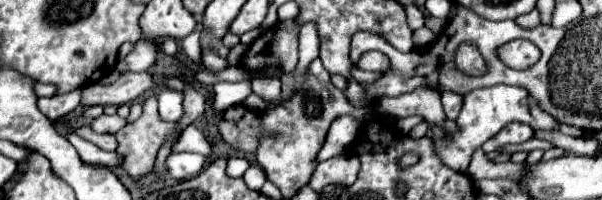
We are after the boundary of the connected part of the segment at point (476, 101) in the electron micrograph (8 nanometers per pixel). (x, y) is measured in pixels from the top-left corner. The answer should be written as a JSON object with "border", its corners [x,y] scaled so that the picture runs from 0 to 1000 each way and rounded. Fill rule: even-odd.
{"border":[[[819,425],[806,445],[792,445],[786,465],[776,465],[769,495],[769,535],[759,585],[759,645],[739,655],[733,685],[719,685],[719,735],[726,785],[752,855],[772,865],[779,835],[782,775],[789,745],[796,745],[809,695],[816,695],[826,655],[832,655],[842,615],[865,605],[875,615],[885,645],[925,645],[925,615],[919,585],[912,585],[905,555],[892,535],[892,515],[865,445],[865,435],[846,435],[846,425]],[[862,585],[862,595],[859,595]]]}

